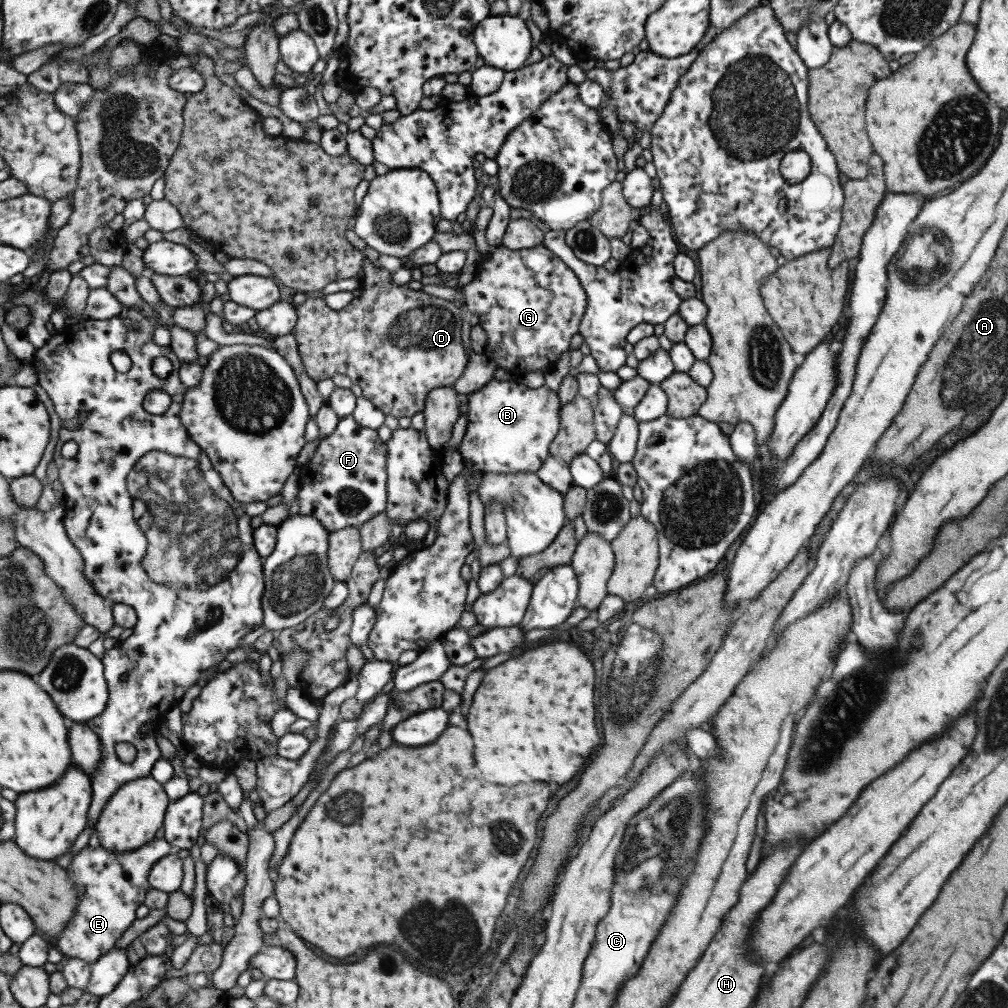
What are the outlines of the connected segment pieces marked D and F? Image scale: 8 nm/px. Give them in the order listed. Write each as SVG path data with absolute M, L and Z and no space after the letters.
M369 260L364 262L363 281L361 282L360 291L361 294L353 298L352 301L344 307L342 310L331 310L329 304L322 298L310 298L296 306L298 314L298 322L296 329L293 330L293 334L296 336L299 344L300 353L304 360L306 371L308 375L319 383L323 380L333 378L335 374L345 374L352 379L352 383L359 386L362 389L362 396L371 399L373 404L380 408L387 416L405 418L405 416L412 417L418 412L424 412L426 402L429 398L429 394L433 390L442 387L453 387L455 382L463 376L467 365L469 364L469 352L467 348L463 346L463 312L459 310L459 307L449 300L443 298L435 298L435 296L429 296L421 290L411 290L407 285L397 286L391 282L391 276L393 273L389 272L385 268L379 266L379 262L371 264Z
M349 415L347 418L339 421L337 430L327 438L321 438L316 451L314 453L313 458L307 465L307 470L303 470L302 473L299 474L299 492L297 494L297 498L299 499L299 513L304 515L315 515L317 518L321 519L323 526L329 530L330 533L337 532L337 530L343 530L345 528L349 528L351 526L355 526L355 528L360 528L365 525L368 520L376 517L378 514L385 513L388 509L388 443L382 442L379 439L379 434L377 434L377 430L361 426L360 423L356 421L354 415Z

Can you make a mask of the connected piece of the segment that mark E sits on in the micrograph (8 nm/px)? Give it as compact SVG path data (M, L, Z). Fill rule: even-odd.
M164 838L152 840L123 856L103 846L92 847L90 844L76 854L66 870L78 890L80 903L76 915L56 940L56 948L65 959L80 958L96 963L104 954L115 949L125 931L137 920L137 908L144 904L152 888L148 878L153 866L175 850Z

